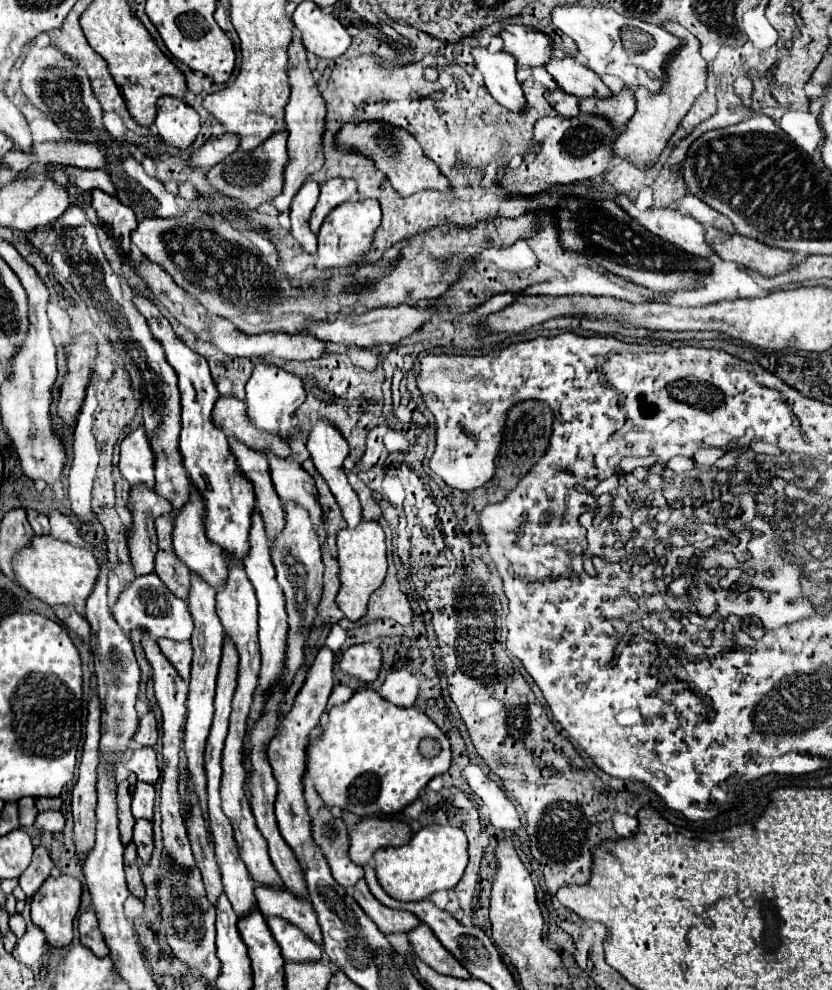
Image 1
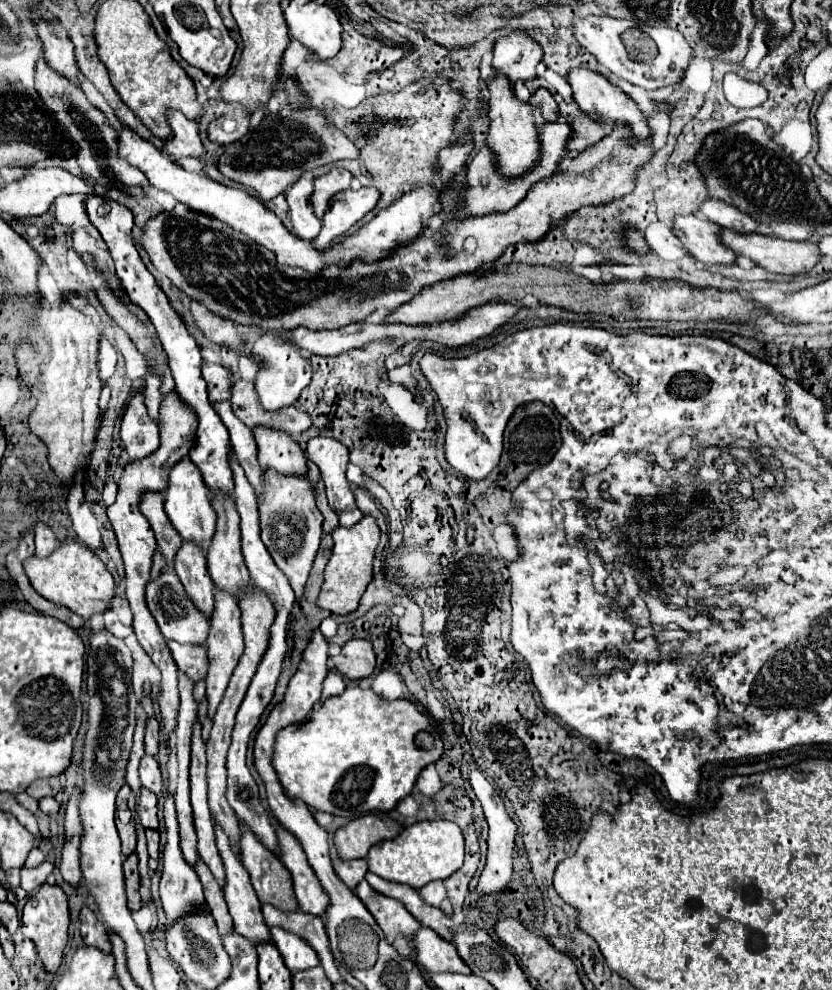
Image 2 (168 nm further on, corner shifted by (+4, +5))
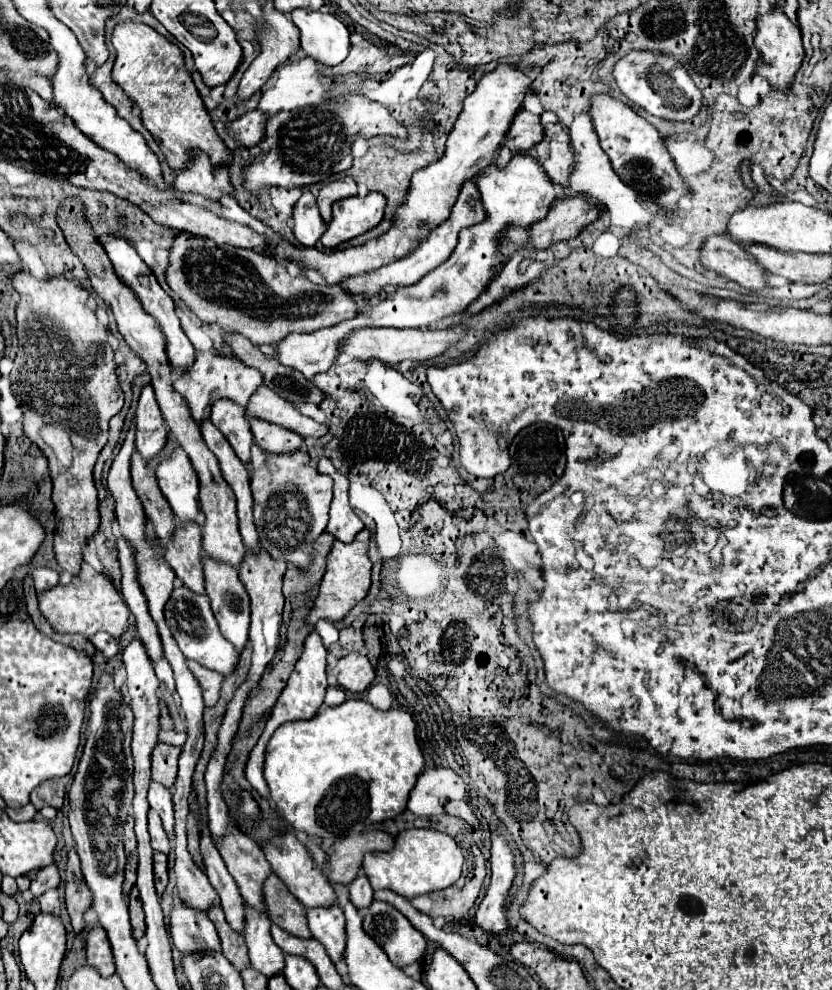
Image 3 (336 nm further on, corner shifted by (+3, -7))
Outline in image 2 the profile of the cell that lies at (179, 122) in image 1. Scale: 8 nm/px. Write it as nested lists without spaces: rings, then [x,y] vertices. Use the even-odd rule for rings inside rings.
[[[179,110],[167,112],[167,120],[173,130],[173,136],[165,140],[165,148],[167,148],[167,154],[173,162],[177,162],[181,156],[199,158],[205,154],[203,142],[199,138],[197,122],[187,120],[185,114],[181,114]]]

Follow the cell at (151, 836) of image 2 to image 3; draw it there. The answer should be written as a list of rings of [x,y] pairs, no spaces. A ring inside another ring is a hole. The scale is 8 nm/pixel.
[[[154,852],[154,874],[156,874],[156,892],[162,894],[168,884],[168,858],[162,852]]]

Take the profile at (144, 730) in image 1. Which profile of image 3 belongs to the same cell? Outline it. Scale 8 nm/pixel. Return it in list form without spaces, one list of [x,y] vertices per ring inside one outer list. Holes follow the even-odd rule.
[[[158,742],[152,752],[152,780],[172,788],[176,780],[176,764],[178,764],[180,748],[172,744]]]

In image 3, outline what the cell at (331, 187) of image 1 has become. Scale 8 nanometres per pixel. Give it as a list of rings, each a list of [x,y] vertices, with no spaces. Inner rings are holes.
[[[340,178],[340,180],[334,180],[330,184],[326,184],[320,194],[318,194],[318,208],[320,208],[320,216],[322,220],[328,224],[330,222],[330,208],[336,200],[342,200],[342,198],[350,198],[350,196],[356,196],[356,182],[352,178]]]

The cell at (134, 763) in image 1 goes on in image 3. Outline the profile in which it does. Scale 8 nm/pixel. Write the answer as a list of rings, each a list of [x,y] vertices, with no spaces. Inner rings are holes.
[[[152,780],[150,788],[148,788],[148,802],[150,802],[150,808],[154,808],[158,812],[158,816],[162,818],[164,830],[168,832],[168,836],[172,840],[174,838],[174,806],[172,806],[170,788],[162,788],[162,784]]]

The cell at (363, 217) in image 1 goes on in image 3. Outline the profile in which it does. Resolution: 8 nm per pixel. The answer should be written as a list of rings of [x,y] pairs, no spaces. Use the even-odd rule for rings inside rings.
[[[370,192],[364,198],[354,196],[338,200],[338,204],[332,208],[332,222],[328,224],[320,242],[324,248],[336,248],[350,238],[368,232],[382,220],[384,206],[386,198],[380,192]]]

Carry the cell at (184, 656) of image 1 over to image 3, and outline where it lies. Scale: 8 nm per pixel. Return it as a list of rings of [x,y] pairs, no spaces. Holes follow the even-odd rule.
[[[186,660],[190,672],[194,674],[194,678],[200,682],[202,688],[202,696],[204,696],[204,704],[206,706],[214,706],[218,700],[218,690],[222,684],[222,674],[218,674],[216,670],[204,668],[202,664],[194,662],[194,660]]]

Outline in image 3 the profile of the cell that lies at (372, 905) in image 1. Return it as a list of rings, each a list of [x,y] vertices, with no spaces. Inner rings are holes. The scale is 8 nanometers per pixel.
[[[372,902],[364,912],[364,930],[388,954],[390,962],[404,968],[422,958],[426,944],[424,936],[386,902]]]

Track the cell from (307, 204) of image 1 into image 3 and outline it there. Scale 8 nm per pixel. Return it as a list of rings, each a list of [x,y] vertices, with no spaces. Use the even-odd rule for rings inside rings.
[[[304,190],[294,206],[294,236],[302,246],[316,246],[326,230],[326,224],[318,212],[316,198],[310,190]]]

